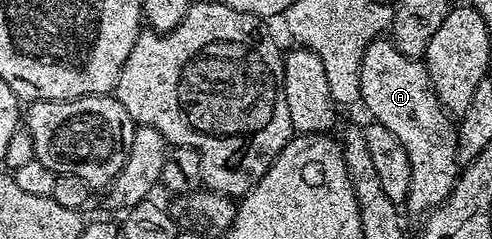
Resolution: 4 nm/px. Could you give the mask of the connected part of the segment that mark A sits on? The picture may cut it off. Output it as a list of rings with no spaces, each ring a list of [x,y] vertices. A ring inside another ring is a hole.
[[[379,39],[364,51],[364,59],[360,63],[360,95],[361,104],[371,113],[373,120],[379,125],[388,127],[396,139],[400,139],[400,147],[408,151],[408,163],[412,167],[410,190],[404,202],[410,213],[429,214],[445,203],[448,195],[458,182],[460,162],[458,160],[458,127],[455,118],[447,113],[440,103],[436,91],[432,87],[432,79],[426,70],[425,60],[404,55],[394,45],[393,40]]]

